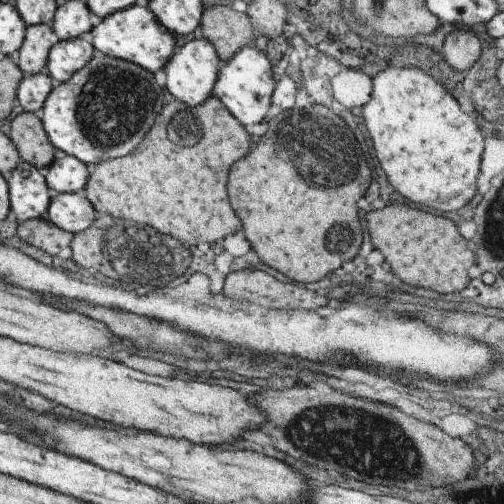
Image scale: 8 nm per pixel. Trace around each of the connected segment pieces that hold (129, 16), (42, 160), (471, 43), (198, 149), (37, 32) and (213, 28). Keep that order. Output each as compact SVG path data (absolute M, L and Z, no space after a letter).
M144 2L106 17L98 26L93 26L88 37L96 51L123 61L133 62L151 73L164 68L177 49L176 36L155 17Z
M24 111L12 120L10 140L16 145L22 161L30 163L41 172L49 167L57 148L51 143L42 119Z
M456 28L445 37L443 42L444 58L454 69L462 72L470 68L483 52L478 36L473 29Z
M218 97L195 107L174 99L166 102L156 124L134 152L96 165L85 195L99 216L150 224L194 248L200 242L212 245L242 230L242 222L228 200L226 180L230 166L244 158L254 142Z
M50 24L30 25L15 55L15 61L24 74L35 75L45 70L48 53L56 43L56 36Z
M215 5L206 9L202 15L201 31L204 38L214 45L222 62L228 62L245 46L255 46L259 35L251 18L229 5Z

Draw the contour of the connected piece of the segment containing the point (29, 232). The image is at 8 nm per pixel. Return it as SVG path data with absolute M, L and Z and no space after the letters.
M48 218L21 221L17 226L17 233L24 242L30 243L52 256L60 254L60 250L68 248L74 235L58 228Z

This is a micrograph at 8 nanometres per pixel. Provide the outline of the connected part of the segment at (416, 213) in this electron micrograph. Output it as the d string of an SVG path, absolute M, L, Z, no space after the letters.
M388 204L382 210L370 212L366 218L374 248L386 256L386 262L402 280L414 286L432 288L440 294L460 292L468 286L468 270L476 262L476 254L472 252L471 242L468 244L464 240L454 222L448 218L434 216L430 212L426 214L424 210L408 204Z

